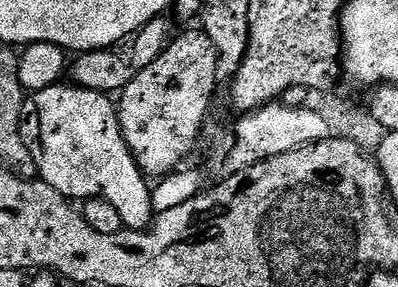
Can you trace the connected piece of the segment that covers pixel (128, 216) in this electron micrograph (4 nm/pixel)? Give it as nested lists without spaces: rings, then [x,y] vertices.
[[[56,86],[32,92],[23,102],[21,134],[25,138],[25,146],[29,146],[29,154],[33,154],[38,179],[53,186],[53,190],[75,202],[107,200],[109,206],[117,210],[124,229],[142,230],[151,227],[153,217],[156,215],[151,201],[152,185],[137,166],[125,142],[119,125],[116,101],[110,95],[101,92],[85,90],[78,86],[63,87]]]

